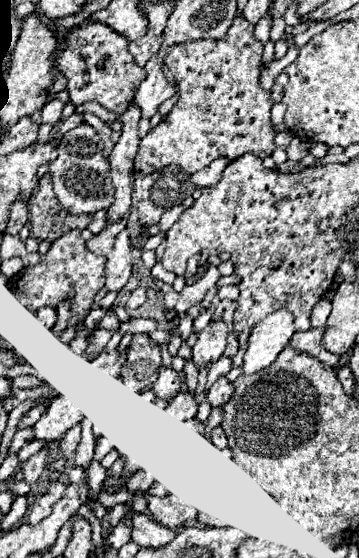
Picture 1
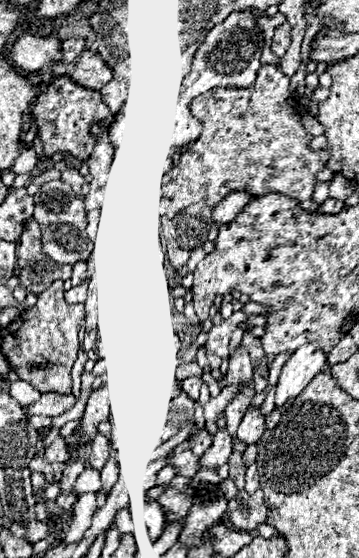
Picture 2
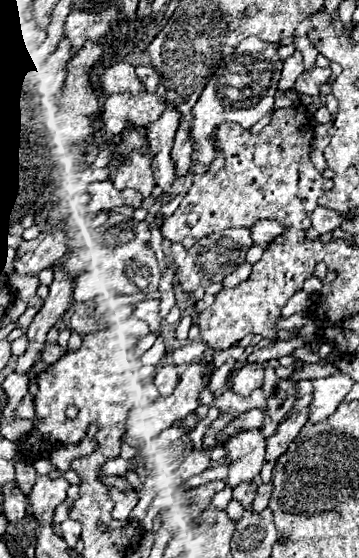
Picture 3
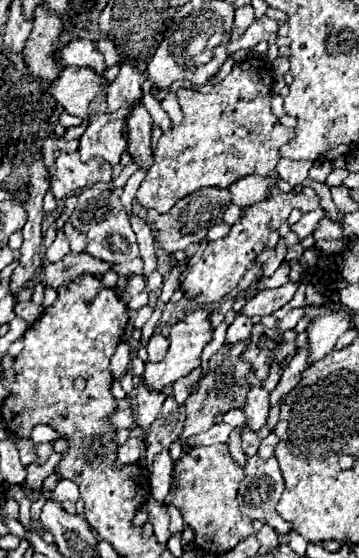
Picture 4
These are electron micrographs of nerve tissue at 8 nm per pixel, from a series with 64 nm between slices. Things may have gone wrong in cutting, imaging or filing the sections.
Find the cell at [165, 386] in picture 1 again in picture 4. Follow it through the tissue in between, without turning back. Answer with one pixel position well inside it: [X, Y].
[207, 483]

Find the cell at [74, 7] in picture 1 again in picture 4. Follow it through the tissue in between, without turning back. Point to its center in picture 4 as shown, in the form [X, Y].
[79, 53]

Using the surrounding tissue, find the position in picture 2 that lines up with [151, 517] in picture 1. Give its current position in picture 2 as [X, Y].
[226, 518]

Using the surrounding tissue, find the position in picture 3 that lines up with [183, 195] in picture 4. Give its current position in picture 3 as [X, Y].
[212, 234]

